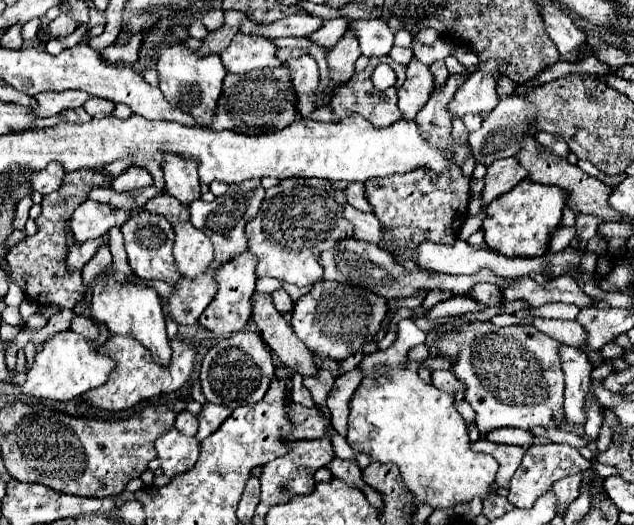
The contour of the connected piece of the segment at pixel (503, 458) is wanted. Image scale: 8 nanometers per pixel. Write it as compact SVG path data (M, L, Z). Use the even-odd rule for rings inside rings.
M479 439L473 445L473 451L481 451L481 453L489 453L495 457L495 461L499 463L499 471L495 477L497 487L509 487L509 479L515 473L515 469L521 463L521 457L525 453L525 447L517 447L517 445L499 445L499 443L491 443L487 439Z

